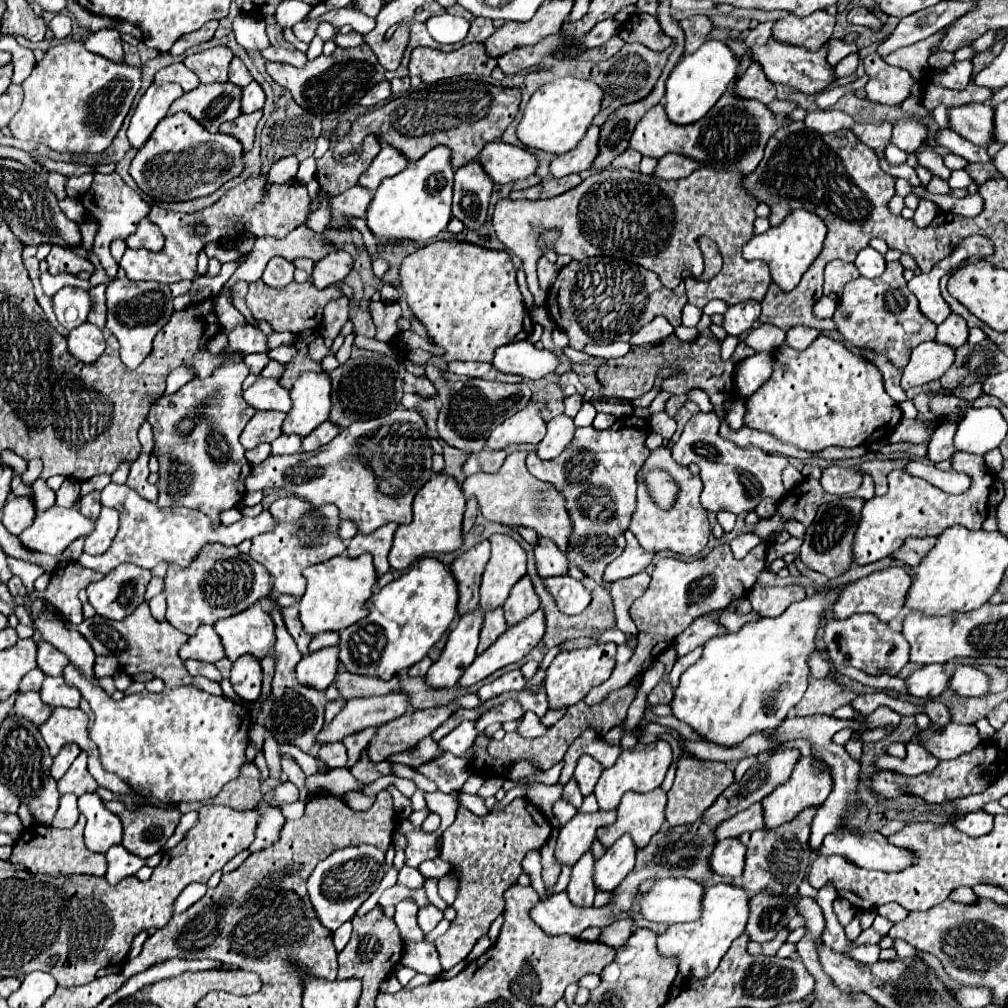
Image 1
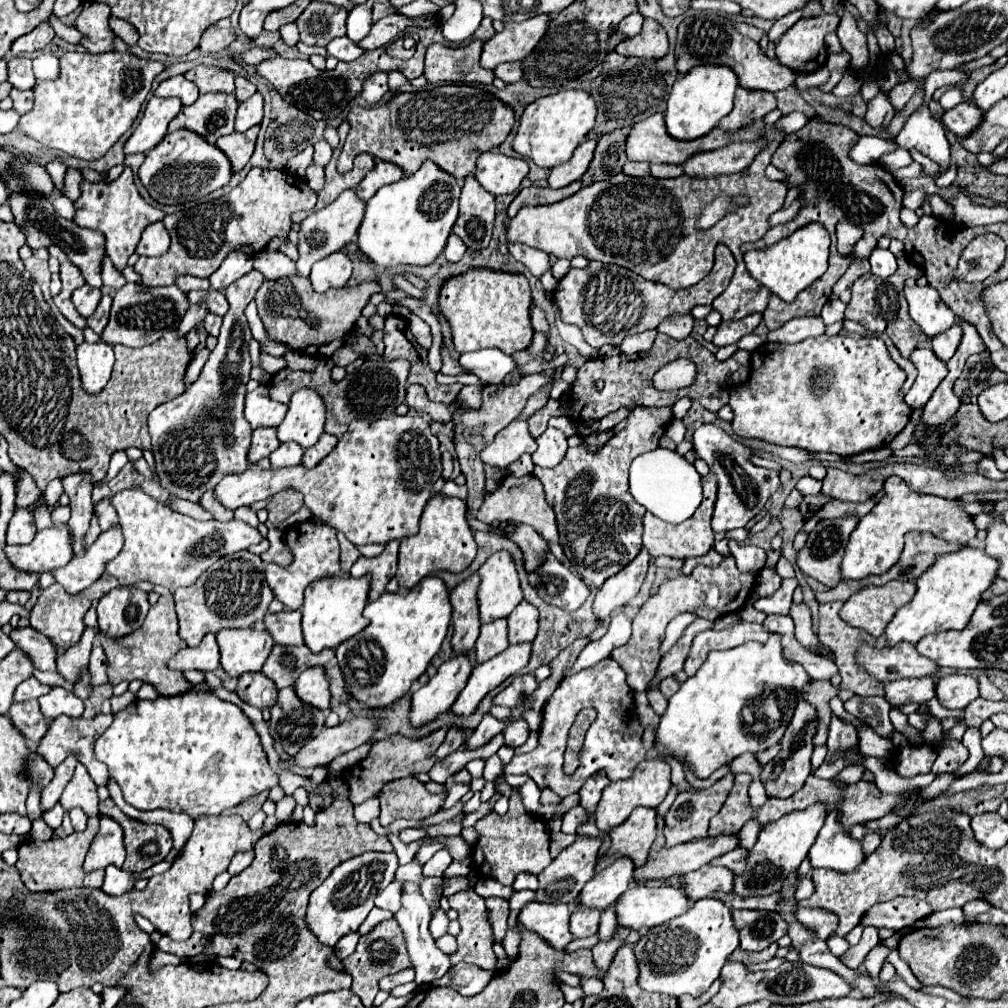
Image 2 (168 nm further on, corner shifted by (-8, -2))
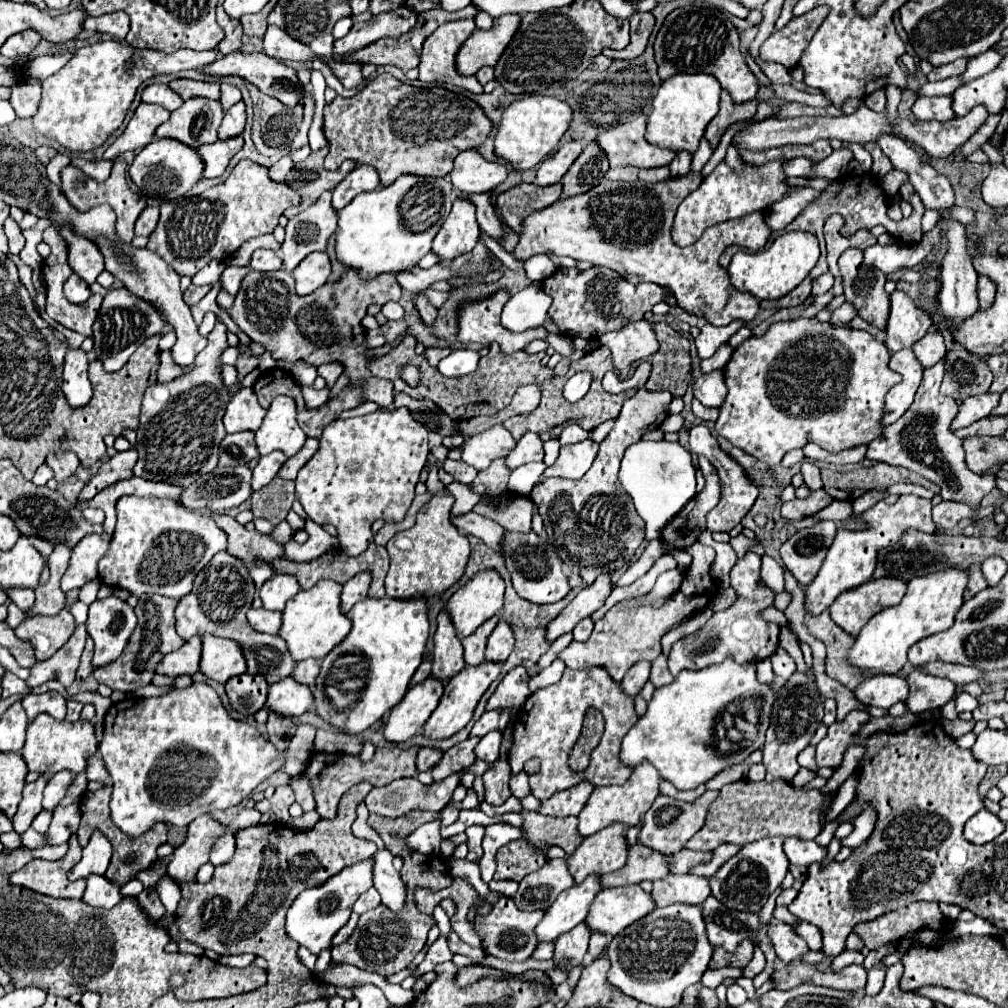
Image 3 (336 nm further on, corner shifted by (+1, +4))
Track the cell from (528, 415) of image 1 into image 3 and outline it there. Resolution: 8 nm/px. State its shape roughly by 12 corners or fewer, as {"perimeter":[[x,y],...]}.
{"perimeter":[[503,425],[473,435],[463,461],[483,471],[517,441]]}

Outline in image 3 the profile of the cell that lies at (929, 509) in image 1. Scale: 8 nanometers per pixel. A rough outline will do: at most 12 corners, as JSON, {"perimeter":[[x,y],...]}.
{"perimeter":[[899,495],[841,527],[807,589],[819,615],[839,593],[867,583],[879,549],[907,529],[939,531],[931,501]]}

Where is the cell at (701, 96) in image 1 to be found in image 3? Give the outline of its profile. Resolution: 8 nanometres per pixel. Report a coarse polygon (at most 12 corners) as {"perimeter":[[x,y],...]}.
{"perimeter":[[705,73],[661,83],[647,141],[697,151],[719,111],[721,85]]}

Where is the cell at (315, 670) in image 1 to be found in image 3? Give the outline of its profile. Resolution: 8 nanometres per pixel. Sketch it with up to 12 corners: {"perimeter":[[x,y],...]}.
{"perimeter":[[291,675],[269,685],[267,709],[299,717],[313,693]]}

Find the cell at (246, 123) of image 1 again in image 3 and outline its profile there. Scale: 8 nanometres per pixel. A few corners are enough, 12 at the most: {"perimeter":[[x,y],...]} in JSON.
{"perimeter":[[243,135],[201,145],[203,177],[225,173],[231,157],[243,147]]}

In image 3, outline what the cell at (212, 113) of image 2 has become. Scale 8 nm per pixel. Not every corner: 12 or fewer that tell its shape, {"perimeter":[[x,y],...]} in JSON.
{"perimeter":[[185,101],[157,137],[193,149],[217,139],[219,101]]}

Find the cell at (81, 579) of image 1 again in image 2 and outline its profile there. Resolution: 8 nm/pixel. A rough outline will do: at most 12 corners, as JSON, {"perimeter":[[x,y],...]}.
{"perimeter":[[104,573],[88,591],[60,583],[38,597],[30,625],[54,645],[80,641],[92,601],[120,583]]}

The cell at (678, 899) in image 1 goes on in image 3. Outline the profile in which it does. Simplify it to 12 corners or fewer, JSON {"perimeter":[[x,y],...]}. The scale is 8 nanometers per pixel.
{"perimeter":[[639,885],[603,889],[591,931],[621,933],[655,909]]}

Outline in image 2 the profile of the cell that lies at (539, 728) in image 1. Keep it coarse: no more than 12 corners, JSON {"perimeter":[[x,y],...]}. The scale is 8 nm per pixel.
{"perimeter":[[518,719],[504,729],[504,745],[520,747],[528,739],[528,723]]}

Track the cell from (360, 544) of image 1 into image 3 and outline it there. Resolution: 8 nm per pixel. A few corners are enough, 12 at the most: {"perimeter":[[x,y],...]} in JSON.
{"perimeter":[[357,573],[343,585],[343,613],[367,597],[371,573]]}

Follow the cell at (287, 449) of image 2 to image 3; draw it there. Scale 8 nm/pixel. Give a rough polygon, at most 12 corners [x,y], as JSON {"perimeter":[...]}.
{"perimeter":[[283,451],[259,457],[253,469],[253,491],[271,483],[287,461]]}

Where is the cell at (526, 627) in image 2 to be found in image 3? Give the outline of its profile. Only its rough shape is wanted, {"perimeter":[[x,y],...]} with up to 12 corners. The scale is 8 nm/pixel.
{"perimeter":[[499,619],[487,641],[485,659],[505,661],[515,645],[515,635]]}

